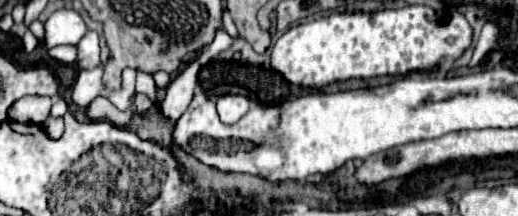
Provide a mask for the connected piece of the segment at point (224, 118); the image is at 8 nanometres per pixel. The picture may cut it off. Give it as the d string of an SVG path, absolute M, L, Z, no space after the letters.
M221 96L217 100L217 112L223 124L235 124L239 122L249 110L249 100L245 96Z

